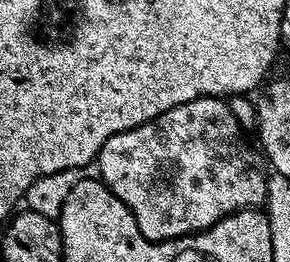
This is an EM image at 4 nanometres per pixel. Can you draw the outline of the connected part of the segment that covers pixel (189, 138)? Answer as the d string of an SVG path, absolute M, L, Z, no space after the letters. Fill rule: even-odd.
M199 97L190 103L182 103L178 107L170 107L170 111L158 115L153 121L147 121L130 131L122 131L118 135L106 139L106 143L100 148L100 156L98 158L100 167L99 180L103 181L104 186L110 191L114 191L114 195L118 195L118 199L122 199L122 203L126 203L126 207L134 215L134 219L138 223L138 231L142 231L142 235L146 235L146 239L151 241L169 241L175 237L187 237L189 233L200 233L204 229L209 229L214 223L218 223L223 217L230 216L231 213L237 213L243 209L255 209L267 202L269 174L267 172L264 173L265 166L263 164L260 166L256 162L257 150L255 148L252 150L244 137L247 137L245 130L240 128L238 119L234 119L227 100L219 97Z

